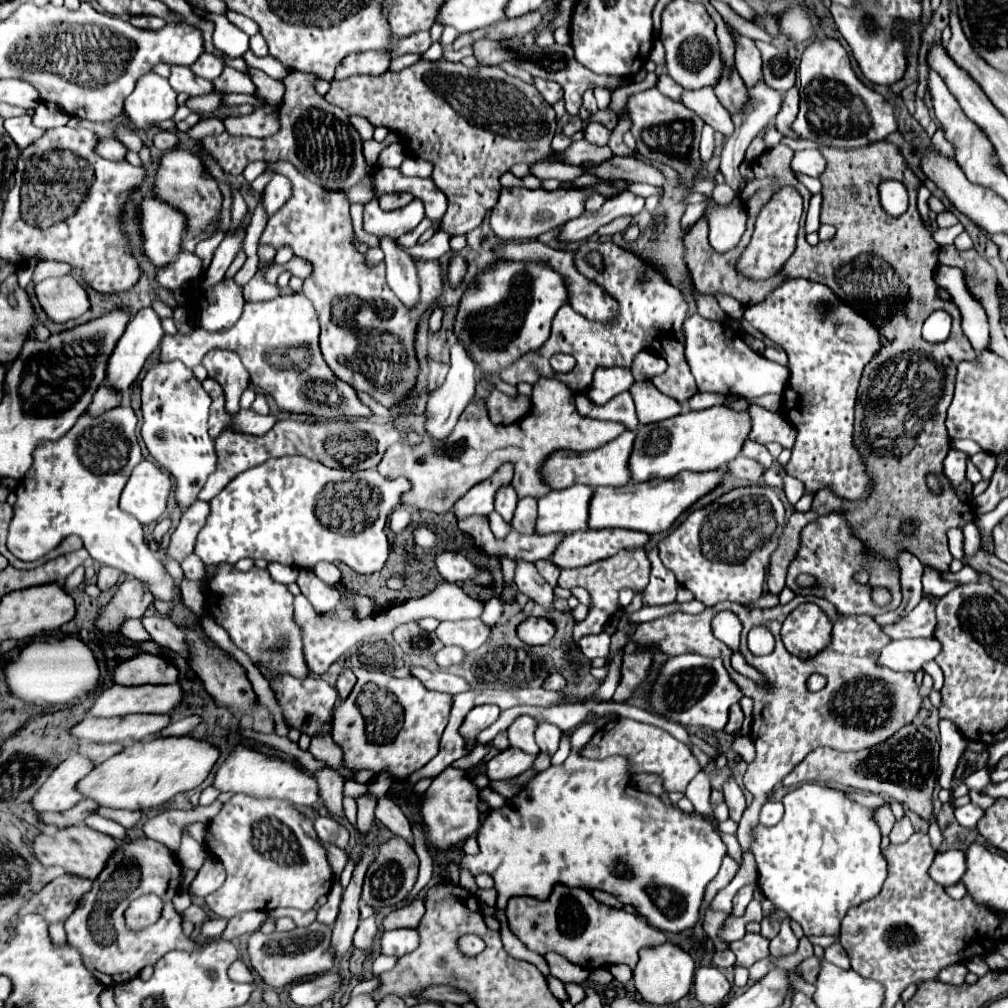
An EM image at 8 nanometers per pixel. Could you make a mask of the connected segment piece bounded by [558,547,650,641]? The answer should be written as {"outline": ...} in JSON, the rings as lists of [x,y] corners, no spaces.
{"outline":[[[644,547],[620,551],[618,555],[606,557],[602,561],[596,561],[592,565],[580,567],[580,569],[566,569],[566,571],[562,571],[558,581],[560,581],[560,585],[564,589],[572,589],[570,585],[574,583],[574,587],[584,587],[592,595],[592,609],[590,609],[586,621],[582,621],[580,625],[574,625],[574,635],[572,635],[574,641],[578,641],[582,635],[600,633],[604,623],[618,611],[618,593],[622,589],[632,589],[634,593],[644,591],[644,587],[648,585],[648,577],[650,577],[650,559],[648,559]]]}

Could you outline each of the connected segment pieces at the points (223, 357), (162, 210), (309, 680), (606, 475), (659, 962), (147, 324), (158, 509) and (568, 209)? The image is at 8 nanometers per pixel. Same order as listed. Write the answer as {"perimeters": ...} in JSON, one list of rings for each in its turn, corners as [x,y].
{"perimeters":[[[[212,349],[204,357],[204,367],[208,369],[208,377],[216,379],[226,393],[226,409],[230,413],[238,413],[238,401],[242,391],[250,385],[250,377],[240,357],[232,351]]],[[[144,199],[140,215],[146,257],[162,269],[182,251],[186,237],[186,215],[158,199]]],[[[276,673],[276,675],[270,675],[266,677],[270,689],[274,691],[274,697],[278,701],[278,705],[282,707],[282,713],[284,713],[284,719],[290,727],[296,727],[298,731],[306,733],[306,735],[318,735],[318,733],[328,733],[330,727],[332,727],[332,711],[334,711],[334,705],[336,705],[336,689],[326,683],[324,679],[320,677],[304,677],[304,679],[298,679],[294,675],[288,675],[288,673]]],[[[626,430],[616,439],[608,441],[606,445],[594,449],[594,451],[584,451],[577,453],[569,450],[559,450],[551,454],[542,467],[542,477],[544,482],[551,490],[565,489],[582,483],[582,485],[590,485],[590,487],[598,487],[598,485],[610,485],[610,487],[620,487],[630,483],[630,475],[628,475],[628,467],[626,467],[626,459],[630,457],[634,439],[636,435]]],[[[670,941],[654,947],[642,947],[638,965],[634,967],[634,985],[638,993],[644,997],[644,1001],[648,1003],[654,1003],[654,1005],[678,1003],[690,991],[690,985],[694,981],[694,969],[696,965],[692,955]]],[[[152,307],[140,309],[132,321],[126,327],[126,333],[120,337],[112,357],[110,357],[110,367],[108,367],[108,377],[106,377],[106,385],[118,389],[118,391],[126,391],[132,381],[138,377],[138,373],[142,371],[146,359],[158,349],[160,341],[162,341],[164,329],[162,329],[162,319],[156,315],[156,311]]],[[[144,459],[132,471],[122,497],[122,511],[134,515],[142,525],[156,523],[168,505],[168,495],[172,489],[170,473],[160,469],[156,463]]],[[[502,187],[500,199],[490,213],[492,231],[504,241],[518,241],[526,237],[538,237],[558,225],[576,219],[584,213],[584,199],[588,191],[544,191],[544,189],[526,189],[526,187]]]]}

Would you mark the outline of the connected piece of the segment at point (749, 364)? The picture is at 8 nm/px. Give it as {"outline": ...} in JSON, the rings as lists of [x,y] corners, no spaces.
{"outline":[[[698,313],[686,319],[686,363],[698,383],[698,391],[738,395],[744,399],[756,399],[766,393],[782,395],[790,375],[788,367],[754,353],[730,327],[708,321]]]}

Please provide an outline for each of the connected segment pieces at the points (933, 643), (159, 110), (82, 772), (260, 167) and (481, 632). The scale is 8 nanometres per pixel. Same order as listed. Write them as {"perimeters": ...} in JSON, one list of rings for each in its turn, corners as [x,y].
{"perimeters":[[[[900,639],[882,649],[878,663],[894,671],[918,671],[940,653],[938,639]]],[[[148,73],[138,79],[134,93],[124,101],[124,115],[136,129],[150,129],[172,119],[178,109],[176,93],[168,79]]],[[[74,753],[68,759],[64,759],[46,779],[46,783],[38,789],[38,793],[32,797],[34,811],[66,811],[74,807],[78,801],[82,801],[82,793],[76,789],[76,783],[86,777],[92,771],[92,763]]],[[[254,161],[254,163],[248,163],[248,167],[244,169],[242,175],[244,175],[246,181],[252,183],[252,181],[254,181],[258,175],[262,175],[264,171],[266,171],[266,161]]],[[[480,619],[440,623],[436,635],[444,645],[456,645],[462,647],[466,653],[472,653],[490,637],[490,627],[484,625]]]]}

